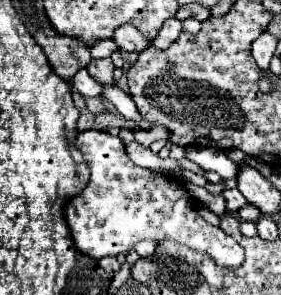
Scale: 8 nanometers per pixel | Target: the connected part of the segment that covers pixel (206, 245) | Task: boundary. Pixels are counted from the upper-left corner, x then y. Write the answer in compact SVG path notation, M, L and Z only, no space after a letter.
M79 131L75 147L83 153L91 177L87 187L65 203L63 213L73 243L83 255L99 261L107 255L127 255L137 241L149 239L159 243L171 239L187 245L189 249L211 255L219 267L235 269L245 263L243 247L201 217L199 203L191 197L179 177L133 165L125 153L123 141L103 131Z

